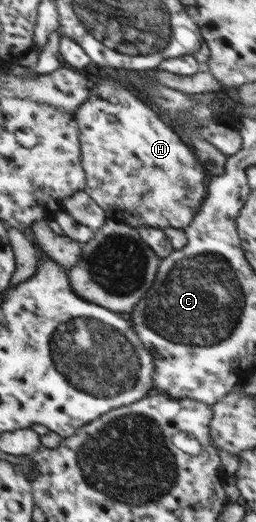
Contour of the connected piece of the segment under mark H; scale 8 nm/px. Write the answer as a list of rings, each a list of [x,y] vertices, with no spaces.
[[[112,73],[111,77],[106,75],[106,77],[102,77],[102,83],[92,83],[90,85],[91,93],[88,101],[84,101],[74,113],[76,121],[78,122],[78,128],[80,128],[79,141],[82,152],[80,162],[82,162],[82,167],[86,175],[86,185],[83,190],[107,212],[108,217],[112,220],[121,221],[133,228],[137,226],[154,226],[160,229],[176,228],[183,230],[192,219],[194,219],[194,215],[196,215],[201,207],[201,203],[206,195],[210,174],[205,167],[200,164],[193,149],[183,140],[183,137],[174,130],[168,121],[160,115],[160,112],[146,100],[142,101],[136,97],[136,95],[132,95],[130,90],[128,85],[122,84],[115,77],[115,73]]]

